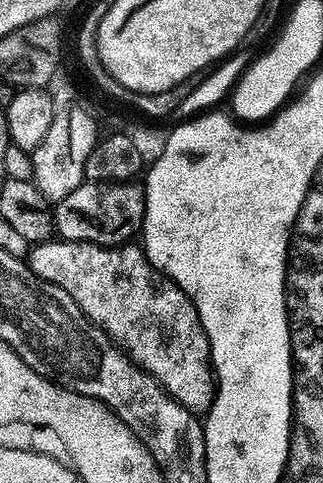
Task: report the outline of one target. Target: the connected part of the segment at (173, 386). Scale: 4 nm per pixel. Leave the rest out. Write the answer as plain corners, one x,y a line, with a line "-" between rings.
49,239
33,244
29,248
26,256
26,264
29,270
38,279
42,279
46,283
54,283
58,287
62,287
62,291
66,291
66,295
70,295
70,299
74,299
74,303
78,303
80,310
91,319
96,326
105,333
119,348
123,349
137,365
141,365
145,371
155,381
158,381
162,388
169,393
178,403
182,403
185,407
194,414
207,414
208,408
212,405
212,399
215,396
214,374
210,366
210,358
208,356
208,340
206,339
206,331
202,327
202,323
198,319
198,311
194,307
192,300
174,284
172,280
164,276
159,269
156,269
148,262
148,256
144,254
143,248
139,244
125,243
117,245
115,248
106,246
91,245
86,241
63,241
61,239

